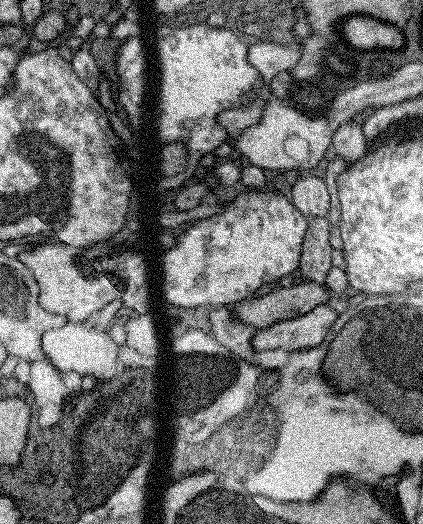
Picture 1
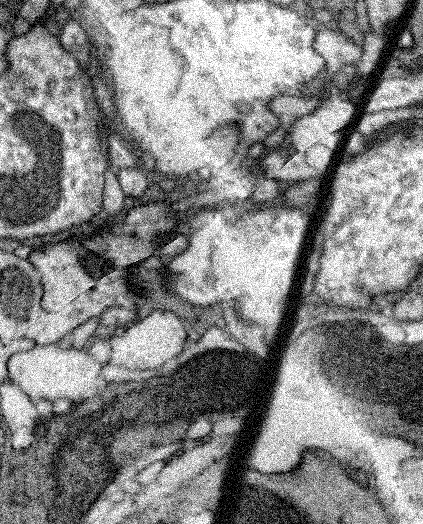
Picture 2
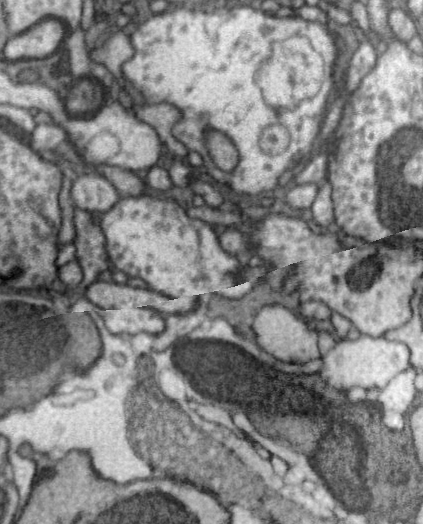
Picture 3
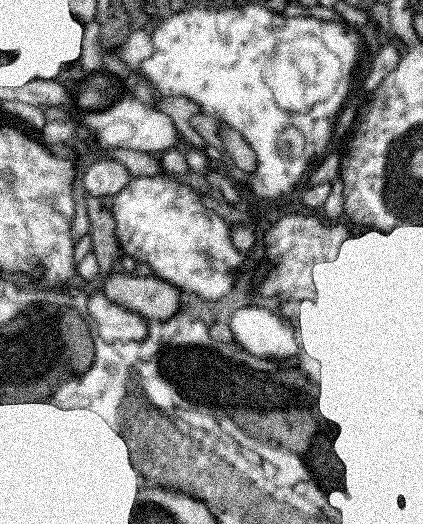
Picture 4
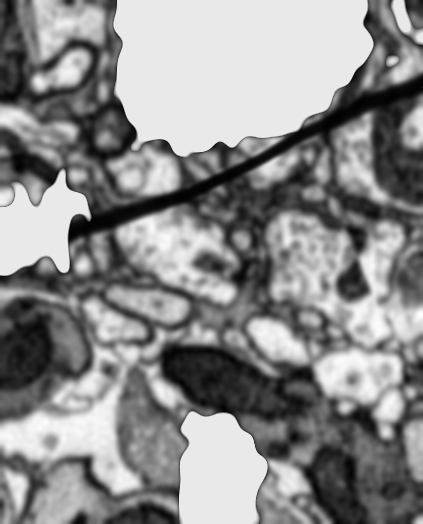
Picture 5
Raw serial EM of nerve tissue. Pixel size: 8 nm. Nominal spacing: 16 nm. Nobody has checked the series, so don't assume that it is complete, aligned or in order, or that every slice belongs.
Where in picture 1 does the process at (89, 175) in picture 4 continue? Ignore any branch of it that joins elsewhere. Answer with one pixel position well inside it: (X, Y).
(312, 197)

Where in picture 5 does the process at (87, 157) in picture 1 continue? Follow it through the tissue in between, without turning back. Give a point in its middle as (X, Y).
(391, 133)

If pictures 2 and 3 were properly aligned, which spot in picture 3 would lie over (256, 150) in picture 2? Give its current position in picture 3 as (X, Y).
(194, 159)

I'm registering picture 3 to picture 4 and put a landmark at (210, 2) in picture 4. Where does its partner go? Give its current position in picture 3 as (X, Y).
(196, 3)

